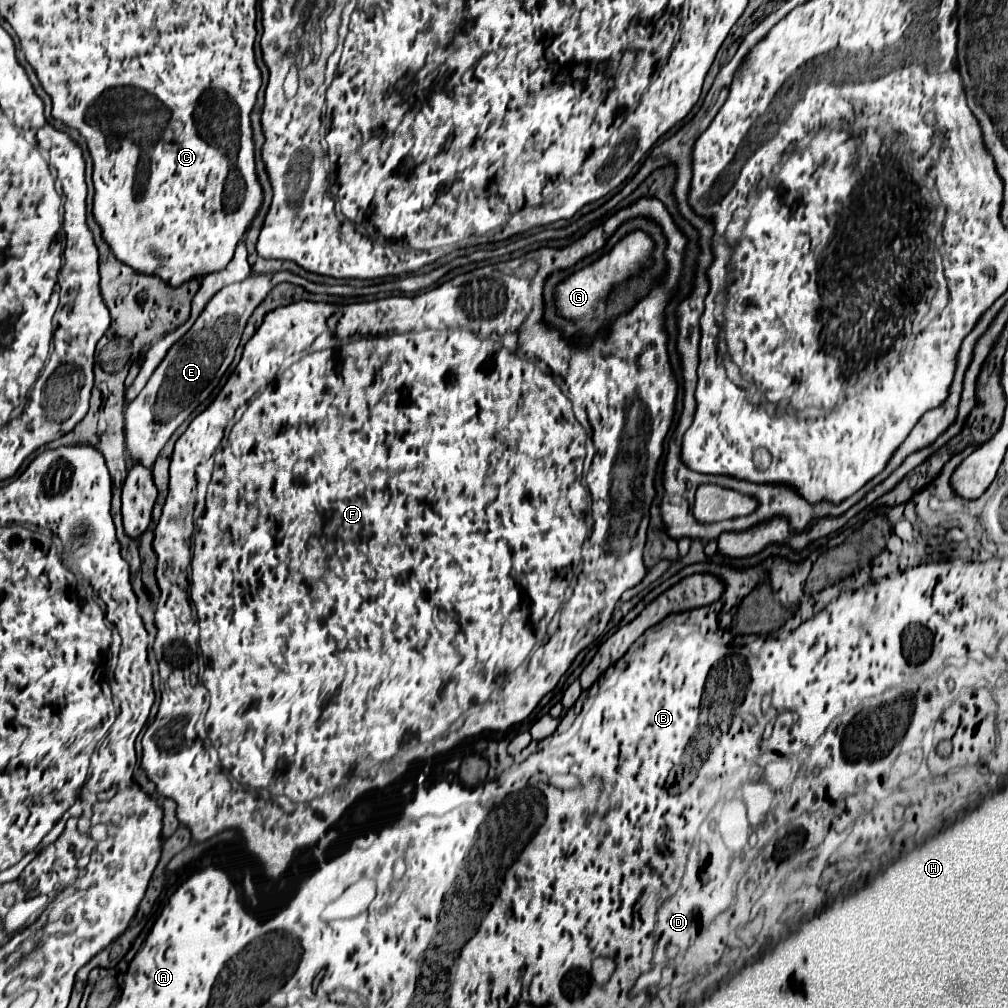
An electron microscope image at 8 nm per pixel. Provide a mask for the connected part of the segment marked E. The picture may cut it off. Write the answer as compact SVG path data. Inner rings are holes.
M291 272L251 274L243 282L225 286L209 300L209 304L205 306L197 322L191 326L191 330L169 348L167 356L153 372L147 386L125 408L125 446L131 460L141 460L149 468L153 466L157 454L171 438L171 434L221 382L221 378L233 362L235 350L241 340L241 332L249 316L263 302L269 290L281 282L293 282L297 286L307 288L307 280Z

